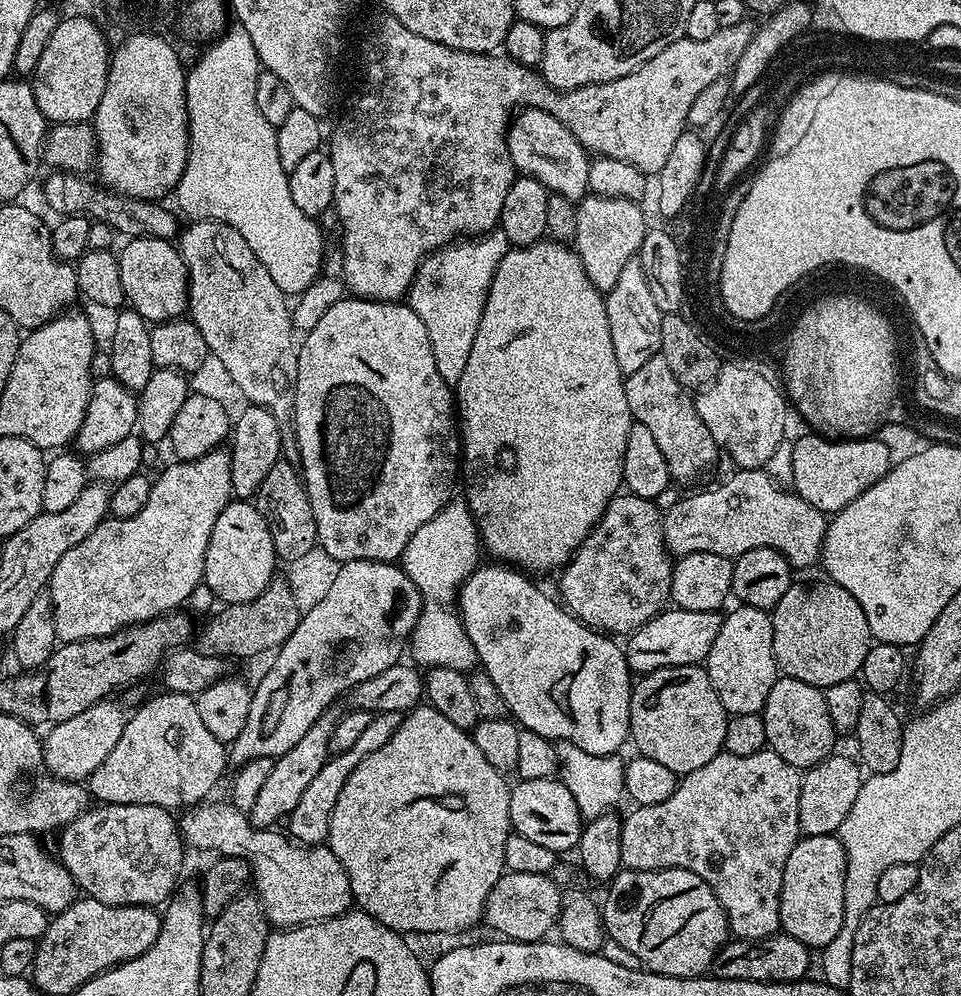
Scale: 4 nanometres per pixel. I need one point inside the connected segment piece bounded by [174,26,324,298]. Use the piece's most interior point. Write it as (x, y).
(233, 174)

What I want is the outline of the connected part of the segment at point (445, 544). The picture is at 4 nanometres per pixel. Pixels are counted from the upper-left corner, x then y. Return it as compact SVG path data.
M464 498L449 500L426 526L414 530L414 538L406 542L402 557L404 573L420 592L422 607L420 617L412 631L410 656L425 669L446 666L450 670L468 674L477 667L478 657L457 608L458 593L471 572L482 560L482 541L478 521L468 509Z

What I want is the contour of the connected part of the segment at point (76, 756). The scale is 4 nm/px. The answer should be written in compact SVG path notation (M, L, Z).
M115 699L99 700L94 706L82 710L82 714L74 714L74 718L66 718L66 722L51 725L47 729L48 737L43 737L44 761L53 776L59 780L73 782L87 781L89 776L106 762L106 754L114 750L118 738L122 738L122 730L126 719Z

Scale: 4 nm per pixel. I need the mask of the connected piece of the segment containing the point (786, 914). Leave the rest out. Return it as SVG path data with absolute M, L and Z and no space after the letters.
M839 835L804 836L796 841L790 858L786 858L786 870L782 870L780 927L783 935L798 938L810 950L829 944L834 934L842 930L847 869L848 856Z

